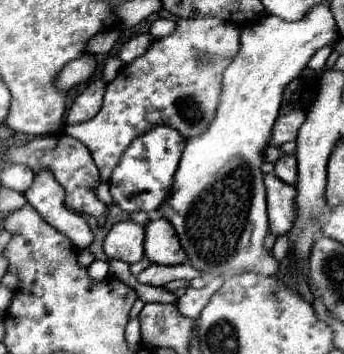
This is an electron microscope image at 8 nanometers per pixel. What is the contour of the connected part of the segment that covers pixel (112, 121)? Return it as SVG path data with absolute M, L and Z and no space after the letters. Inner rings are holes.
M217 17L179 19L175 33L155 39L143 57L127 63L119 71L119 75L107 85L103 107L93 119L65 127L67 135L79 139L91 151L105 183L109 183L123 151L145 131L157 125L169 125L185 139L191 139L211 125L219 105L223 69L239 51L239 33L239 27ZM199 55L209 55L211 63L201 65L197 61Z

